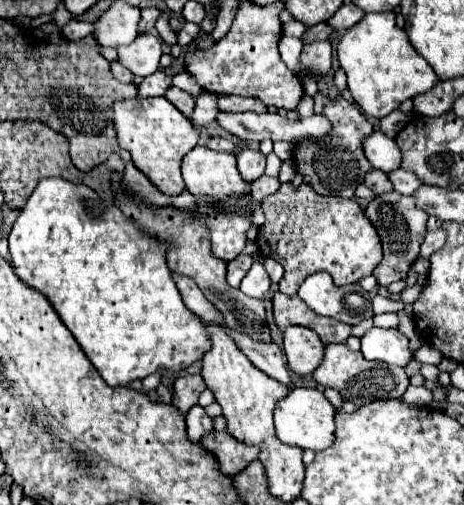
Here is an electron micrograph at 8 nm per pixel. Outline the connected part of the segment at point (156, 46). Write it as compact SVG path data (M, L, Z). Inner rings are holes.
M141 33L129 45L119 47L119 61L133 75L147 77L159 69L161 59L161 37L151 33Z

